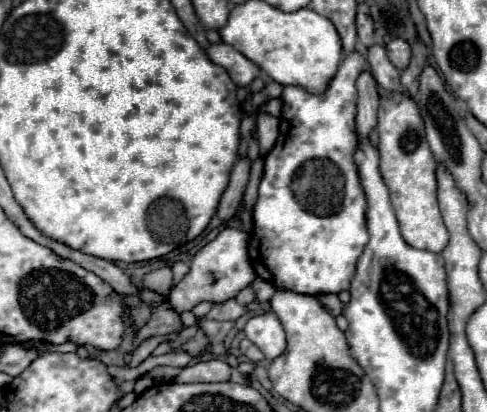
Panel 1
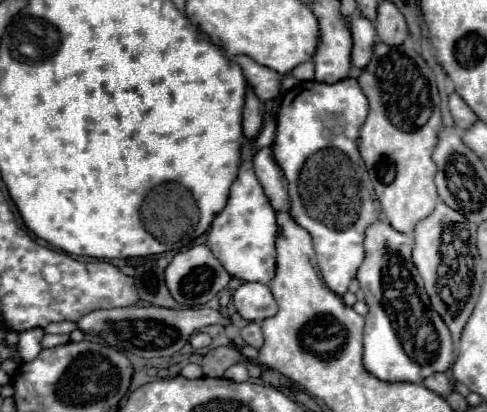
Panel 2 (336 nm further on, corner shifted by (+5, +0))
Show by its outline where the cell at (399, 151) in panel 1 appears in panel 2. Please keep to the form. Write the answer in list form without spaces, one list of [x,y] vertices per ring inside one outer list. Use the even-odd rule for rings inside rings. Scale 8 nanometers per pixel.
[[[379,42],[375,44],[375,52],[369,66],[363,68],[359,76],[359,86],[369,100],[369,116],[361,128],[361,158],[367,166],[375,196],[381,202],[383,216],[397,232],[411,234],[417,222],[427,218],[437,204],[437,188],[433,182],[437,166],[433,166],[431,152],[437,142],[437,130],[441,128],[441,98],[437,92],[433,70],[425,64],[423,58],[407,56],[403,50]]]

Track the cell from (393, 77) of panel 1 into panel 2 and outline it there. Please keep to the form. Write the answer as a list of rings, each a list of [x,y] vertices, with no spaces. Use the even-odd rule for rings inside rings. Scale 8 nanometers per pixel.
[[[353,16],[351,22],[351,34],[353,34],[353,52],[351,52],[351,62],[357,68],[365,68],[373,56],[373,46],[375,46],[375,26],[363,16]]]

